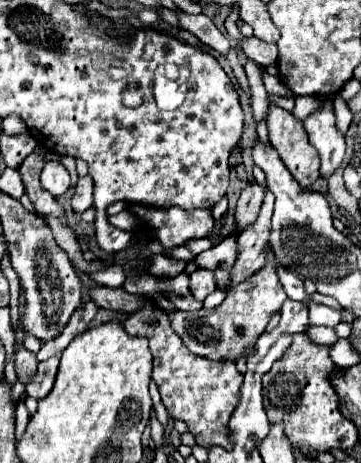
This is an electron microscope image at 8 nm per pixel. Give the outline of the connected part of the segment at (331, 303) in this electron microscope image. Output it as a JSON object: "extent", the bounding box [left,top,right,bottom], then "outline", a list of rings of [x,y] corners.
{"extent":[304,293,343,311],"outline":[[[315,293],[314,295],[311,295],[310,301],[304,301],[304,305],[306,305],[306,307],[308,307],[310,303],[321,303],[329,307],[332,307],[333,309],[336,309],[338,311],[343,310],[340,304],[334,298],[322,295],[320,293]]]}

